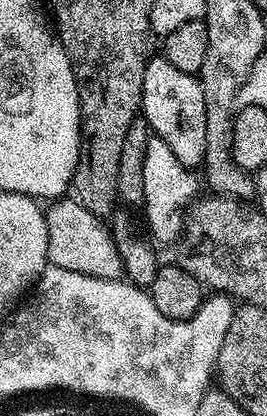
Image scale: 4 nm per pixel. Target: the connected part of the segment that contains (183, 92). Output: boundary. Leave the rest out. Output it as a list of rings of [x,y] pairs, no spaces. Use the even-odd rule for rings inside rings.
[[[152,57],[145,68],[141,116],[150,126],[152,135],[173,148],[173,154],[177,160],[181,160],[181,164],[188,168],[202,167],[205,156],[205,92],[196,75],[181,72],[181,68],[173,68],[173,64],[169,64],[165,57]]]

